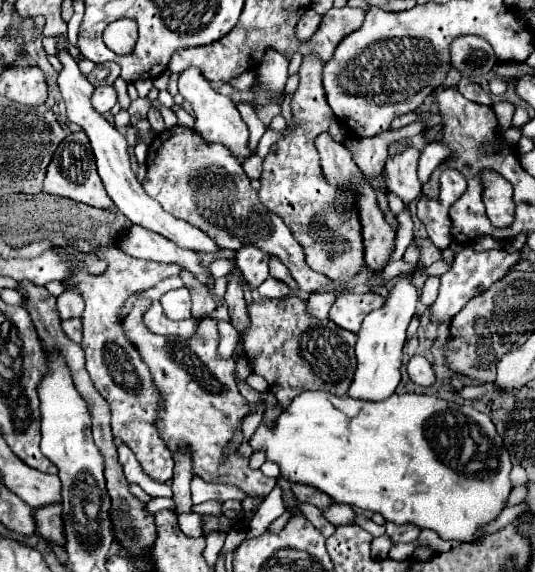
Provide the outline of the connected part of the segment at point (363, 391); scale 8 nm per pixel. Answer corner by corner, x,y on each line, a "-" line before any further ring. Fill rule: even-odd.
412,273
400,275
400,279
390,287
390,293
384,305
366,315
356,341
356,359
358,367
354,373
354,381
348,389
348,395
354,399
370,399
380,401
394,393
400,383
400,365
402,365
402,347
406,341
406,327
416,313
418,293
412,283

